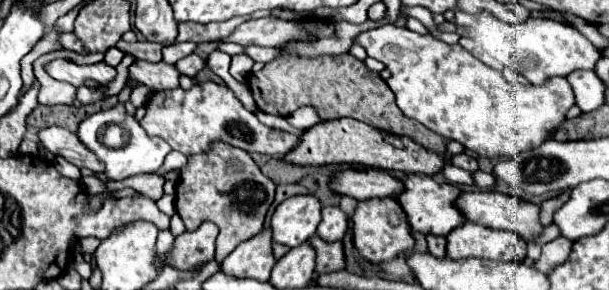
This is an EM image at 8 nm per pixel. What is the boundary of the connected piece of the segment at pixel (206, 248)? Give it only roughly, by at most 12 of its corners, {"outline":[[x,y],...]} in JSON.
{"outline":[[218,227],[184,231],[166,253],[178,269],[214,259]]}

